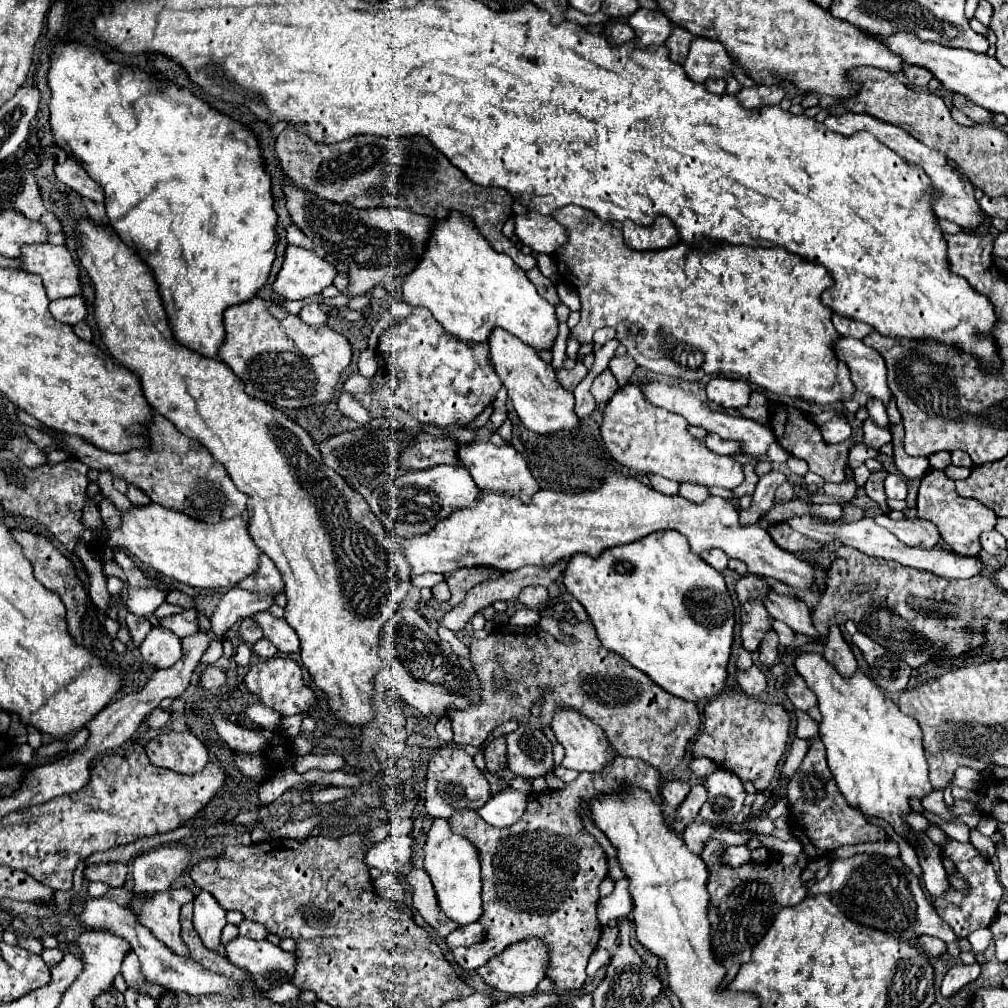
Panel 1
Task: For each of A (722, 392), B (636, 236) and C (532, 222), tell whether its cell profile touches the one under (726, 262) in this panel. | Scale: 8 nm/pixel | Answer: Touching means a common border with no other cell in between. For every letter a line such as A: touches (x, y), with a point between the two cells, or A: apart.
A: touches (745, 380)
B: touches (644, 249)
C: touches (563, 229)

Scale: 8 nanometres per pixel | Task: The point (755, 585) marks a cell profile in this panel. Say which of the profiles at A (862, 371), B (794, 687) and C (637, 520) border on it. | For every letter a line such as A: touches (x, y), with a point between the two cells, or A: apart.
A: apart
B: apart
C: touches (755, 574)

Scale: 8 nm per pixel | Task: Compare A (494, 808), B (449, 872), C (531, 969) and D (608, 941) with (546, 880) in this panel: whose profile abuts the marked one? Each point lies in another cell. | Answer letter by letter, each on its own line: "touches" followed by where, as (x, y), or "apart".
A: touches (519, 818)
B: touches (479, 864)
C: touches (517, 942)
D: touches (599, 936)

